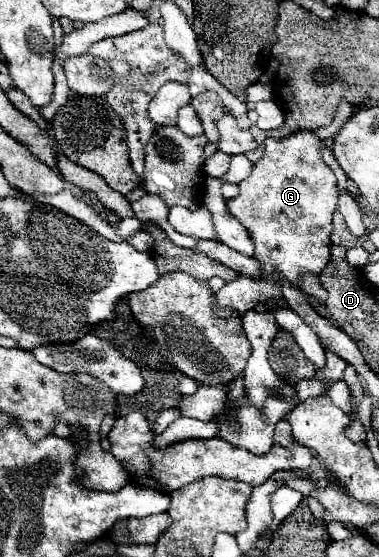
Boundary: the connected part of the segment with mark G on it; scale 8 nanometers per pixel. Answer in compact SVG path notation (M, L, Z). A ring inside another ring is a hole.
M299 130L287 138L281 138L281 140L275 140L275 138L265 140L263 158L253 166L251 176L239 184L239 196L235 196L227 202L229 214L235 216L245 226L251 240L255 242L255 260L261 264L261 276L251 278L251 276L241 274L233 282L227 282L215 294L213 312L217 318L219 316L229 318L233 314L243 318L257 304L283 298L283 292L281 292L283 286L281 286L279 276L285 276L285 280L297 288L303 274L315 274L317 276L327 266L329 248L331 248L331 240L329 240L331 216L337 210L339 190L337 190L337 178L335 178L333 170L323 162L323 156L321 156L321 150L325 146L329 146L329 140L323 140L309 130Z

